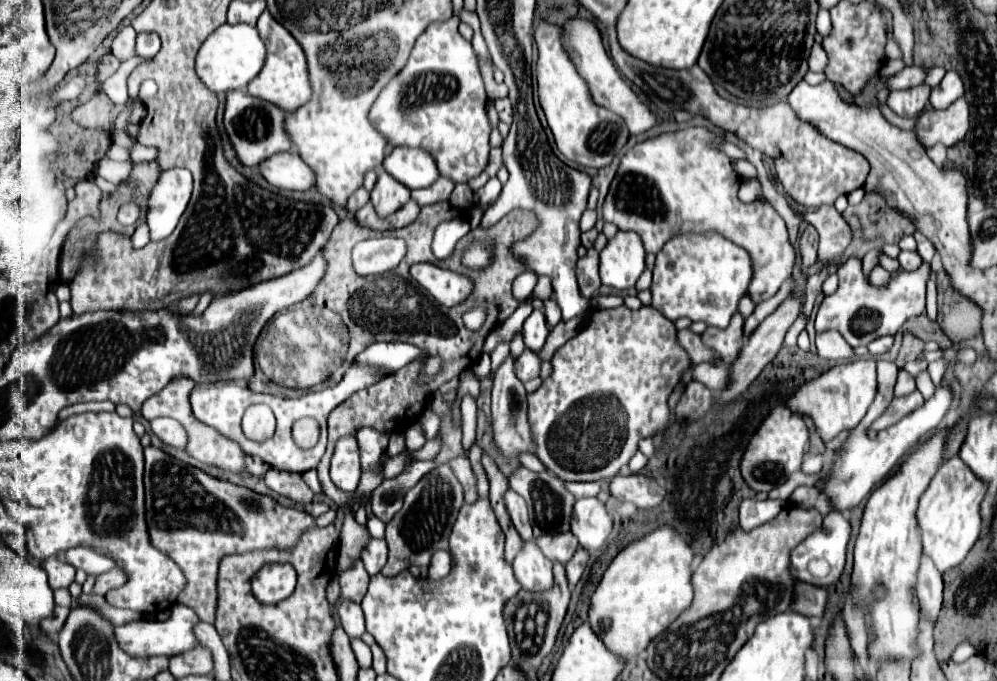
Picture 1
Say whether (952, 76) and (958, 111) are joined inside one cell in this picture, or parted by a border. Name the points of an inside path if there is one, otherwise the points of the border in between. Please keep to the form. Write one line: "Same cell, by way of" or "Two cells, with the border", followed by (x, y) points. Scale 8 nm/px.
Two cells, with the border (930, 108), (946, 109), (948, 106), (950, 106), (950, 104), (952, 104), (952, 102), (958, 100), (958, 98), (964, 97)

